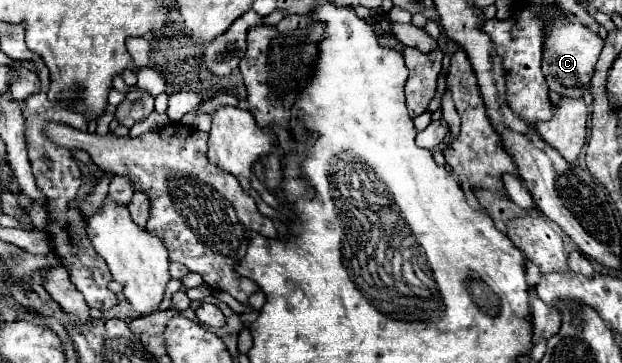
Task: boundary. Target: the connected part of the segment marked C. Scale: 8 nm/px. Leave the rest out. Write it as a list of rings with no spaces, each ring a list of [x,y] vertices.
[[[572,17],[562,19],[562,23],[558,23],[554,31],[550,31],[550,39],[546,41],[546,53],[542,59],[542,71],[550,91],[558,93],[560,97],[582,99],[584,93],[590,89],[590,79],[594,75],[594,67],[600,57],[602,45],[604,41],[602,37],[598,37],[598,33],[592,33]]]

